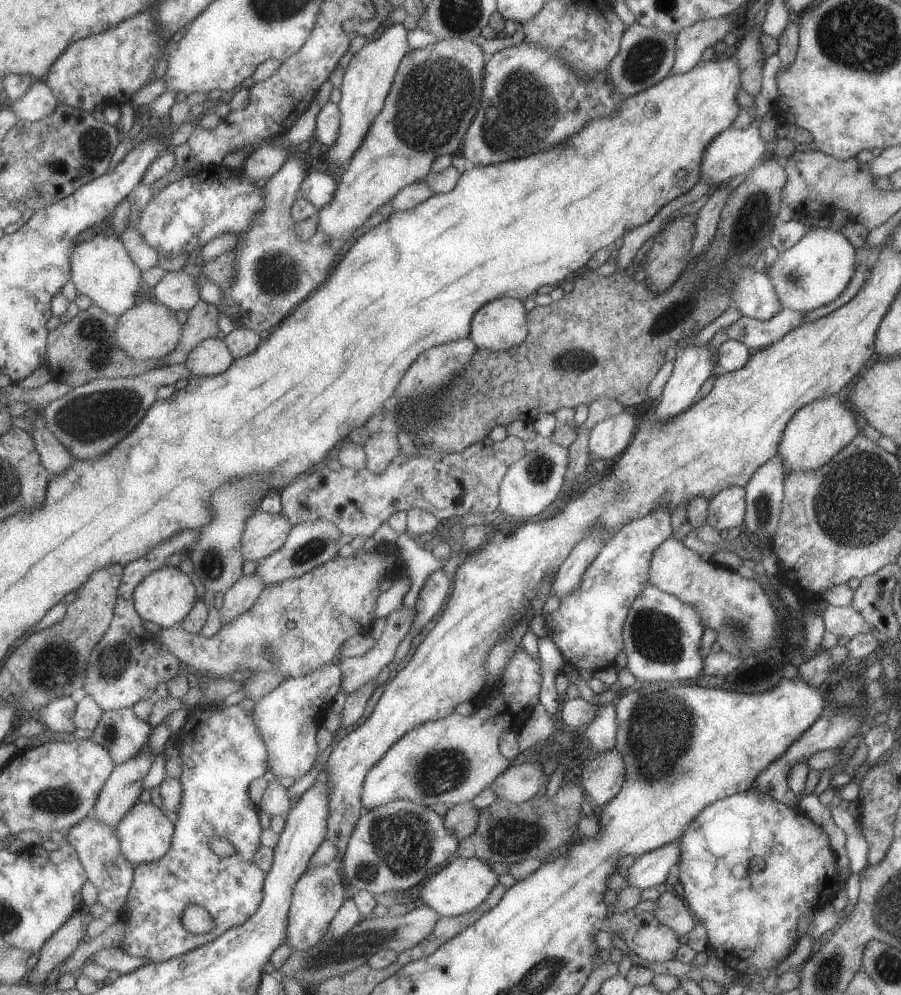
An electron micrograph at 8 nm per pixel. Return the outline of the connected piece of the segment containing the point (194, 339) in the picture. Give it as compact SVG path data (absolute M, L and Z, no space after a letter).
M199 302L189 311L187 322L183 325L183 338L181 344L167 356L163 357L163 364L182 367L187 362L189 354L208 338L219 334L219 310L217 306L207 302Z

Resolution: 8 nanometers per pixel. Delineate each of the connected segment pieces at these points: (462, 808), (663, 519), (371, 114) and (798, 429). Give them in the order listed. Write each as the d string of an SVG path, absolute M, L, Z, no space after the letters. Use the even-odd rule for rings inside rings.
M471 801L450 807L444 817L447 830L462 841L477 832L480 816L481 810Z
M665 505L642 518L627 521L607 539L599 555L583 573L583 586L563 598L559 612L551 620L545 618L547 636L559 646L577 670L595 672L614 665L614 658L623 648L622 628L627 610L648 585L648 570L653 550L672 537L670 512Z
M390 23L374 39L355 54L348 67L345 69L343 85L341 87L341 130L335 146L331 146L323 161L343 166L343 170L349 168L351 160L363 148L363 140L367 138L367 132L375 122L375 118L383 112L387 97L394 86L395 77L398 75L399 65L403 57L411 50L407 42L407 28L402 23Z
M837 395L827 396L805 404L791 416L782 433L777 455L782 459L784 474L791 470L814 470L827 464L855 436L855 411L839 401Z

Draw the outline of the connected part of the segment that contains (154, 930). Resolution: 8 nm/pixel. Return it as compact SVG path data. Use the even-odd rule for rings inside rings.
M230 705L189 711L186 722L181 728L185 734L195 734L195 750L181 749L183 774L180 778L184 786L181 806L174 816L176 824L171 850L161 860L140 865L134 876L134 883L126 904L127 915L124 921L127 934L123 947L131 956L147 958L149 963L167 962L192 950L197 950L210 942L216 941L224 932L251 920L264 901L266 872L255 862L255 854L262 847L262 834L265 829L261 820L261 809L251 800L249 788L251 783L269 771L269 752L267 744L255 726L255 714L243 706ZM211 838L226 838L232 843L235 854L230 857L217 856L211 850ZM189 905L207 908L215 920L213 932L207 935L196 935L185 928L183 914Z

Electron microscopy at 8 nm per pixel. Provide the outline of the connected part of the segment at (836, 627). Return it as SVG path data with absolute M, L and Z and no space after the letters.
M827 605L821 612L824 629L835 634L851 638L857 634L867 634L872 626L861 618L851 607L834 607Z

